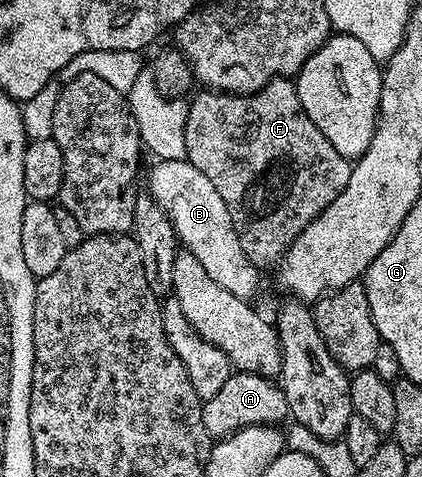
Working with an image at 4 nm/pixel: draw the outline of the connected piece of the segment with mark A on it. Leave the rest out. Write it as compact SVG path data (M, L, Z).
M236 371L214 393L214 397L203 400L202 425L206 425L206 433L213 440L219 441L236 431L246 429L250 425L280 425L289 418L286 393L275 378L267 379L258 373Z

